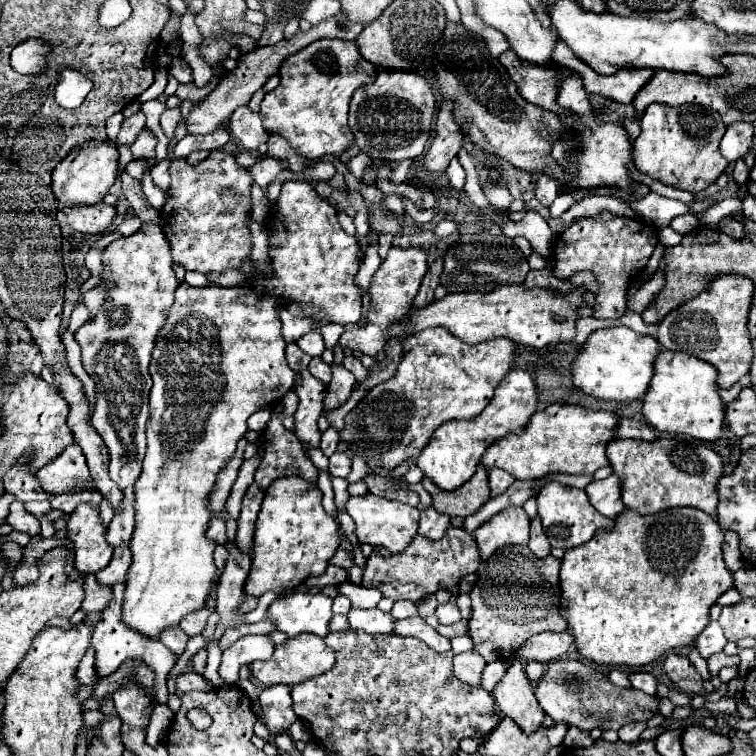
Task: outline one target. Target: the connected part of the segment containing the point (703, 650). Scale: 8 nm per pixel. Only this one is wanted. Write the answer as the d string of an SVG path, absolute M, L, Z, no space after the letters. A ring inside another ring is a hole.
M710 622L710 624L702 630L702 634L696 638L696 648L698 648L700 656L708 660L712 654L722 652L724 646L726 646L726 642L728 642L728 640L724 638L724 632L722 632L720 624L718 624L718 622Z

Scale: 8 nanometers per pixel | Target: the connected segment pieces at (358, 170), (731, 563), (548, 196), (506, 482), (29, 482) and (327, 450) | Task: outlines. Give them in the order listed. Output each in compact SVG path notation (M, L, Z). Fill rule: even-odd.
M358 154L358 156L354 156L346 166L348 166L348 170L360 180L362 178L362 174L364 174L364 170L366 170L366 166L370 166L370 158L368 156L364 156L364 154Z
M726 532L726 540L724 540L724 562L726 568L736 572L738 568L742 568L742 554L738 548L738 536L734 532Z
M536 174L536 190L534 190L534 194L536 194L536 200L542 204L542 206L546 206L546 208L550 208L550 204L556 200L556 196L558 196L558 182L554 180L554 178L550 178L550 176L546 176L546 174Z
M490 470L490 490L492 490L492 498L494 496L500 496L502 492L508 490L508 486L514 482L516 478L512 474L506 474L504 470Z
M12 466L4 474L4 488L20 502L48 500L48 494L44 492L36 474L26 474L26 466Z
M328 428L326 432L322 432L322 442L320 442L320 450L324 456L332 456L336 452L338 446L338 432L334 428Z

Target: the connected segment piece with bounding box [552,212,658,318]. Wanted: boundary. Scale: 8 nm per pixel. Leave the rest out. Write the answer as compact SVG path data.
M610 212L594 218L582 218L564 230L554 246L554 276L570 280L576 272L592 272L598 280L598 294L594 304L594 318L620 318L626 312L626 292L630 282L644 272L654 248L658 244L656 230L640 220L620 218Z

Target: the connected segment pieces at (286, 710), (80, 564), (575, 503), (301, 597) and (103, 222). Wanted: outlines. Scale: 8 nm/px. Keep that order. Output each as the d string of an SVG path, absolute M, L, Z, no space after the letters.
M268 686L262 688L258 696L262 704L262 720L270 734L286 732L292 722L298 720L298 716L292 710L292 698L290 698L290 686Z
M78 504L68 518L66 532L74 544L74 568L80 574L96 574L108 566L112 548L106 542L106 528L100 522L100 514L90 504Z
M548 482L536 496L538 502L538 516L542 518L544 532L554 548L576 548L580 544L586 544L598 530L610 530L614 520L598 514L594 506L588 502L588 496L584 490L562 486L560 482Z
M290 592L272 602L266 618L276 622L278 630L288 634L288 638L302 632L324 638L332 620L332 598L312 592Z
M100 202L86 208L66 208L64 210L68 224L82 234L102 234L116 218L116 208Z

